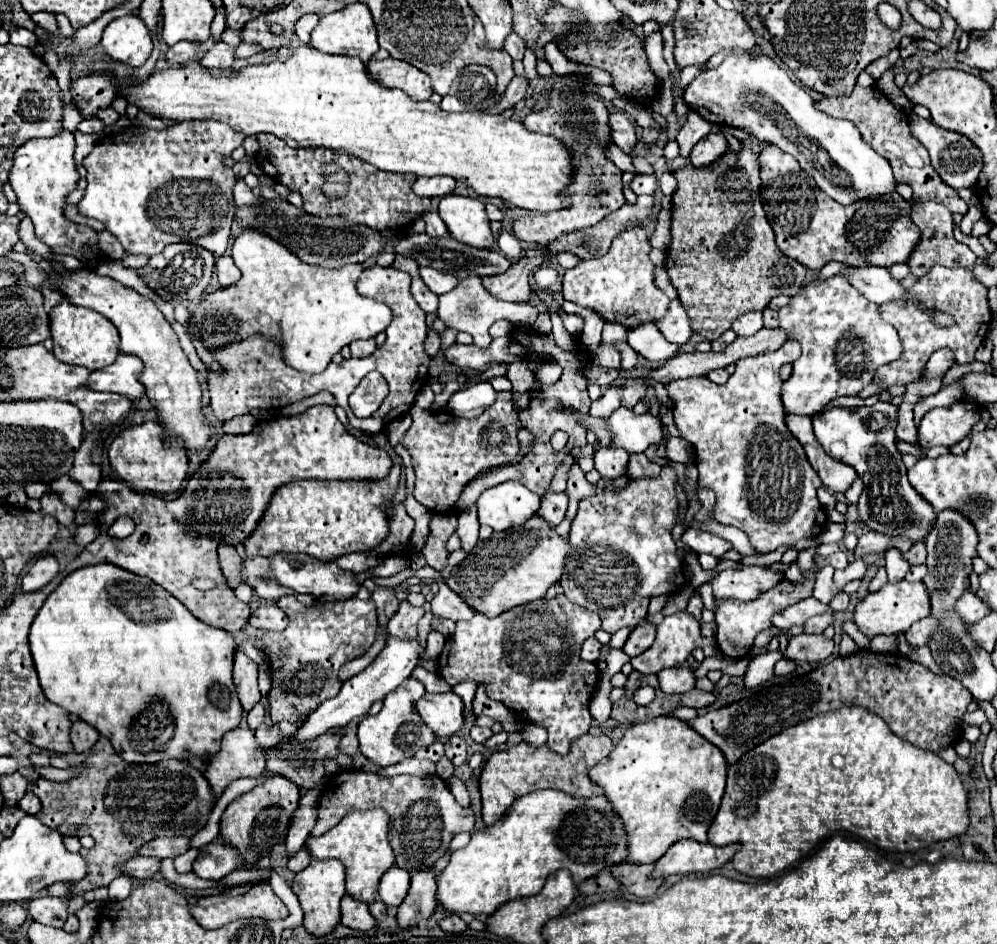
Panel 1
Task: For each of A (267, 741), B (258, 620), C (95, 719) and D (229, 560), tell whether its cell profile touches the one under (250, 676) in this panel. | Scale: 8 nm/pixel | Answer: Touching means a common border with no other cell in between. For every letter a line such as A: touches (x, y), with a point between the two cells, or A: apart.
A: apart
B: apart
C: touches (234, 683)
D: apart

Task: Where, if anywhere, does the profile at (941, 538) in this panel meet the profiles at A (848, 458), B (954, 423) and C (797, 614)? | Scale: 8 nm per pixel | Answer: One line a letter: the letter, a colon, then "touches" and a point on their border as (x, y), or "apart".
A: touches (932, 526)
B: apart
C: apart

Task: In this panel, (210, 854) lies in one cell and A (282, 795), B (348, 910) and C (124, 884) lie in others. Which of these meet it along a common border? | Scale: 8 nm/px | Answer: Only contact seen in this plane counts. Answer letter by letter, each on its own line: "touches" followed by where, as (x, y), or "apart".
A: touches (238, 850)
B: apart
C: apart

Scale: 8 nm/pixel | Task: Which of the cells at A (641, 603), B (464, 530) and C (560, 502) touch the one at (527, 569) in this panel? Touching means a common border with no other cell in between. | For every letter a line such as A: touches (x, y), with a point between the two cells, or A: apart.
A: touches (565, 559)
B: touches (474, 547)
C: touches (546, 520)

